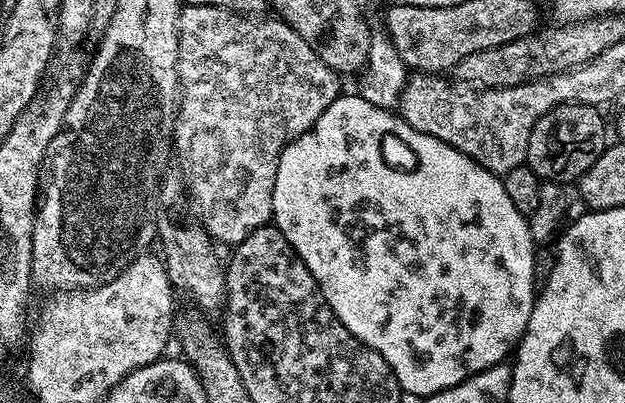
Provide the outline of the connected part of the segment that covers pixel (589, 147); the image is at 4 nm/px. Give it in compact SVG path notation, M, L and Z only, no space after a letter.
M562 104L549 114L545 114L533 126L533 134L529 134L529 150L527 151L526 165L539 175L540 181L543 182L571 182L578 181L583 176L593 162L597 162L600 154L608 148L609 124L603 121L603 116L598 107L594 104Z

